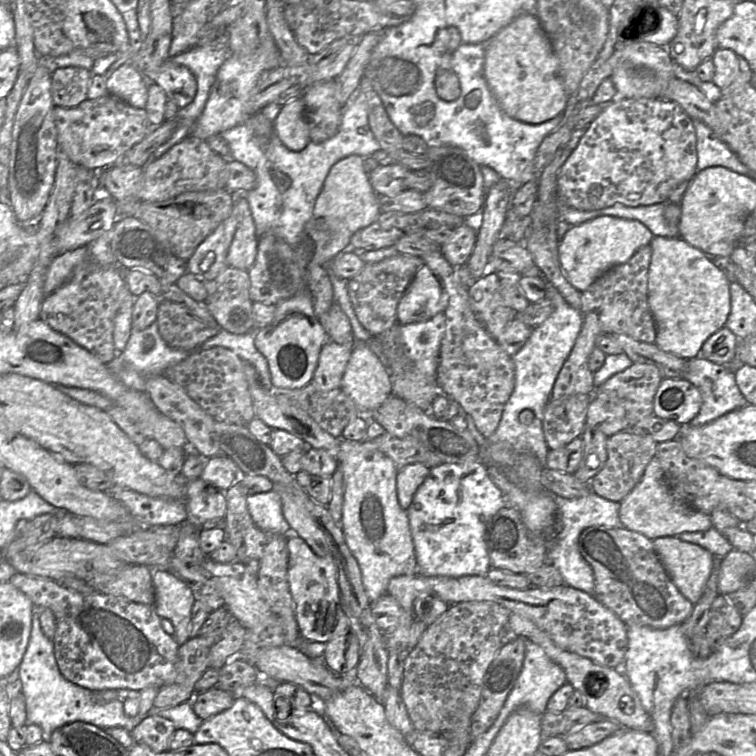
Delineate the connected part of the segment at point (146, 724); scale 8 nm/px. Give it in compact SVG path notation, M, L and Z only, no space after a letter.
M150 712L130 733L133 743L147 745L153 752L169 750L169 741L176 730L172 721Z

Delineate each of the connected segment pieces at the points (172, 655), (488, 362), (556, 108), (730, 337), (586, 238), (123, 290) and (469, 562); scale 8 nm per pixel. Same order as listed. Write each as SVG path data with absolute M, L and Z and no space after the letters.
M20 573L14 574L8 582L23 592L36 610L48 608L53 612L54 657L60 674L67 681L92 692L101 692L114 689L140 691L147 687L160 689L176 680L180 646L162 629L161 618L153 605L102 593L81 594L61 587L50 578Z
M441 251L427 254L422 257L422 260L448 295L448 305L443 312L446 317L446 330L440 349L436 381L446 395L458 402L472 417L477 430L485 439L488 439L497 429L504 406L515 386L515 367L512 356L508 355L476 320L469 302L467 288L456 281L456 268L446 260Z
M536 14L519 15L485 44L484 77L499 107L519 122L541 124L565 109L567 96L560 76L559 61Z
M724 326L703 343L700 355L718 365L727 365L735 358L738 340L737 336Z
M598 217L572 226L560 239L558 256L566 280L576 290L583 292L609 269L627 262L636 251L650 244L653 234L636 220L615 217Z
M111 230L86 245L91 262L78 266L67 282L44 297L39 315L39 320L94 354L104 364L121 352L114 346L114 320L128 295L132 295L116 267L110 242Z
M443 463L430 473L407 510L418 573L427 576L486 576L491 568L484 535L490 519L505 506L487 473L490 463Z

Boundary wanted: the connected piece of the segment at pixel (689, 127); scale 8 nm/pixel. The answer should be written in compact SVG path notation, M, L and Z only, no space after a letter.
M663 98L651 99L616 99L585 129L578 145L561 167L556 185L559 204L582 211L598 210L614 205L628 207L647 206L668 202L668 196L676 187L684 182L690 182L697 173L696 135L692 119L675 102Z

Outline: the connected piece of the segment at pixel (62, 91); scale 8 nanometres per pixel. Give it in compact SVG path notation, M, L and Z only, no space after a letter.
M74 66L52 72L51 94L54 105L71 108L87 100L92 75L91 71Z

